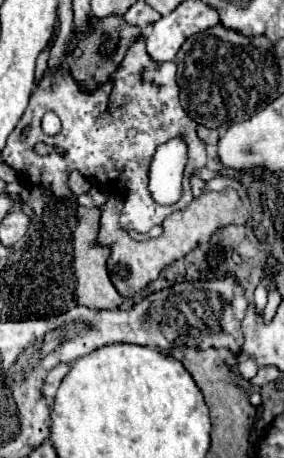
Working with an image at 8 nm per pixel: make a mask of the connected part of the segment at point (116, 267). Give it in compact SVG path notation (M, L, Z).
M226 189L220 193L202 193L200 197L194 197L192 203L182 209L174 211L168 215L162 223L164 233L156 239L144 239L144 241L134 241L128 231L120 227L120 213L122 213L124 199L112 195L106 205L102 207L102 219L100 219L100 233L98 239L100 243L108 245L112 249L112 255L108 259L108 275L118 289L122 297L134 297L138 291L142 291L150 281L158 277L158 273L170 265L172 261L188 255L196 245L206 243L218 229L226 225L246 225L250 213L244 207L240 195L236 189Z

